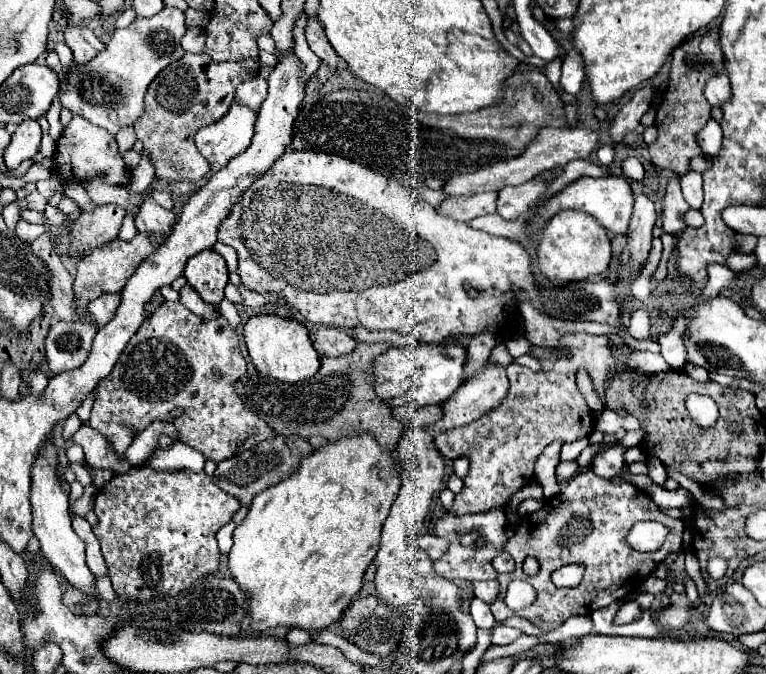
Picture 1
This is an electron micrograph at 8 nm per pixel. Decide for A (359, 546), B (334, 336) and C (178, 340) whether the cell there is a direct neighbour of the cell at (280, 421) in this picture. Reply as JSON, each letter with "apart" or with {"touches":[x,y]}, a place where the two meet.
{"A":{"touches":[368,432]},"B":{"touches":[349,354]},"C":{"touches":[251,408]}}

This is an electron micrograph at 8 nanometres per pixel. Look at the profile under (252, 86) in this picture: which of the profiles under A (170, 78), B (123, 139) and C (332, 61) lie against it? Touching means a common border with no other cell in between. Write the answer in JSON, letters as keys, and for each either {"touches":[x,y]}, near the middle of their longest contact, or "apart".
{"A":{"touches":[240,84]},"B":"apart","C":"apart"}

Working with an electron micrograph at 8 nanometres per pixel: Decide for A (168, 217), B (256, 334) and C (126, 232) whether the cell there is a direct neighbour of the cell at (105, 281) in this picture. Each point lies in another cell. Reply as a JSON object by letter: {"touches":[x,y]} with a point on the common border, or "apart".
{"A":{"touches":[151,233]},"B":"apart","C":{"touches":[129,240]}}

